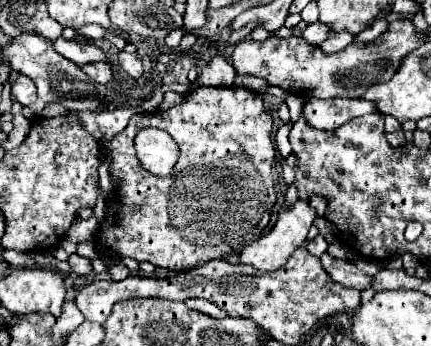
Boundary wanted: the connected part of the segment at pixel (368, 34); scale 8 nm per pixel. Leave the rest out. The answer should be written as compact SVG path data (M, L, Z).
M376 19L368 29L365 29L355 36L353 43L366 44L367 42L376 40L388 29L388 25L389 23L385 19Z

